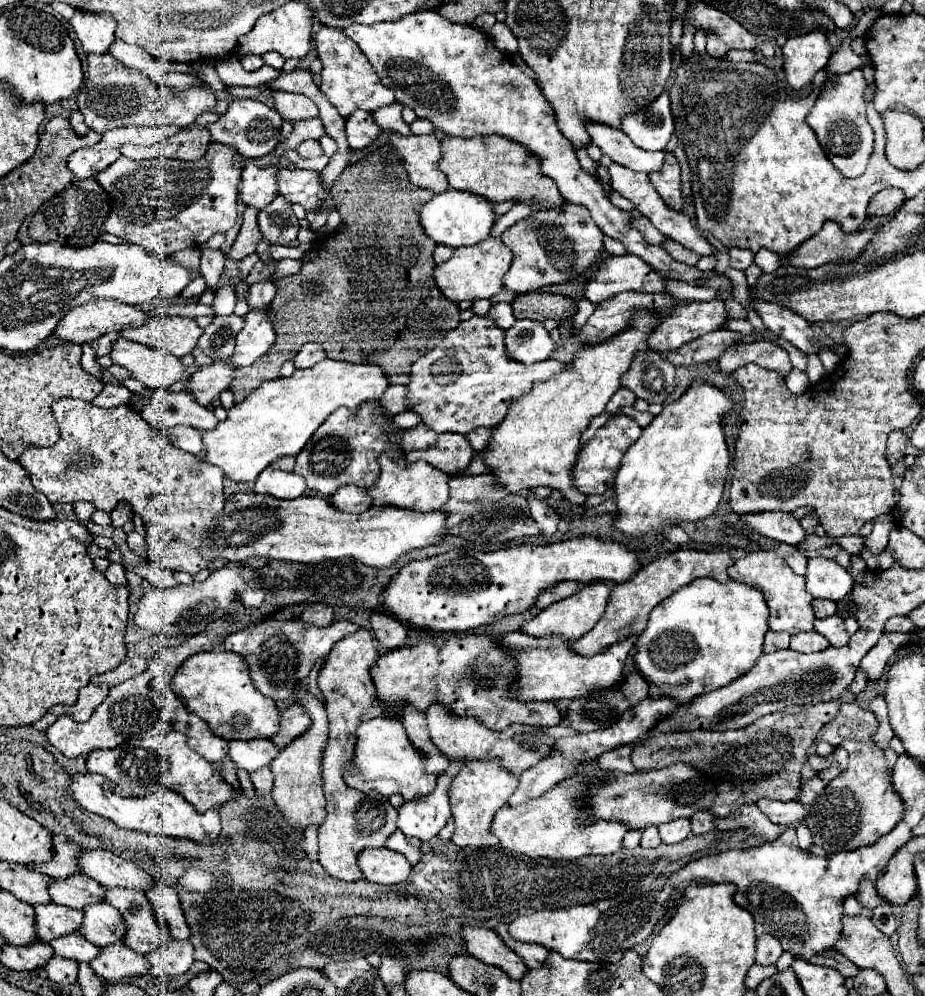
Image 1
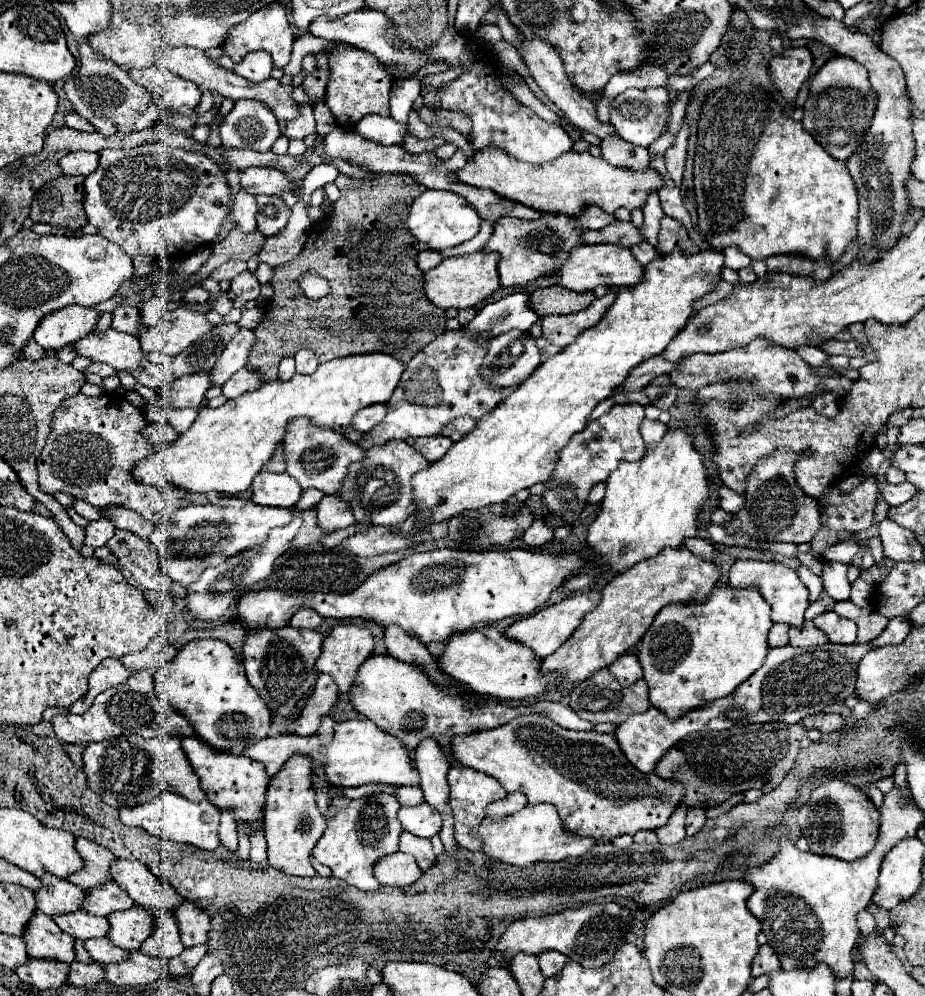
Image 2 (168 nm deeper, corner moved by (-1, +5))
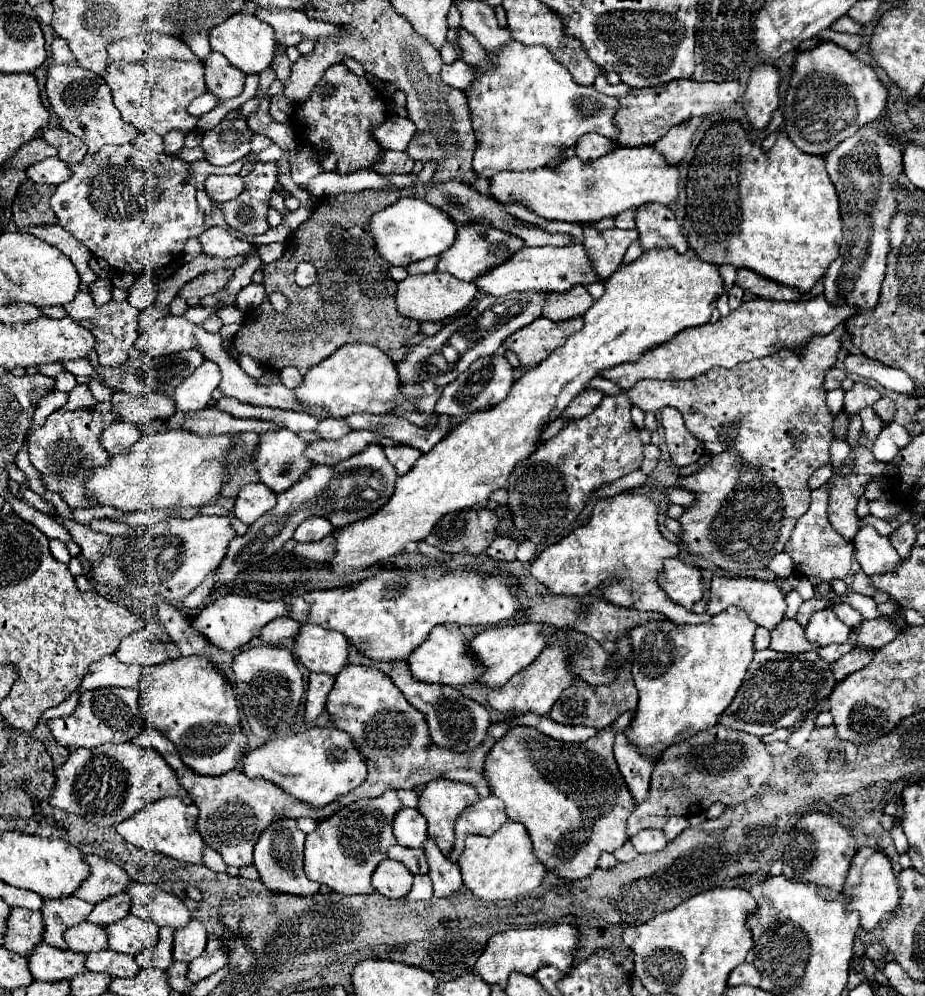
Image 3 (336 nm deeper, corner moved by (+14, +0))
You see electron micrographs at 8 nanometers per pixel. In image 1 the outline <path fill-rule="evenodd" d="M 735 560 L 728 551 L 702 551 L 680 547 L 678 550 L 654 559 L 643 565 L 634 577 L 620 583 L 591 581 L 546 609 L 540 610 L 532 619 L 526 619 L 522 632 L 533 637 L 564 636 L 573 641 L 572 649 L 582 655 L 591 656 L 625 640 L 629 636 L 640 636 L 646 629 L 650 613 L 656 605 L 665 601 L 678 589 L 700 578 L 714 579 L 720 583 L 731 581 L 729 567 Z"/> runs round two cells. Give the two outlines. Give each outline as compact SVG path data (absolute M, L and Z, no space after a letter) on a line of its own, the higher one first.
M685 546L654 559L652 563L643 565L631 579L615 584L610 583L611 592L603 616L594 624L590 632L573 641L572 649L582 655L591 656L629 636L640 636L646 629L649 615L656 605L665 601L678 589L700 578L714 579L720 583L731 581L728 570L734 563L735 560L728 551L702 551Z
M591 581L588 584L581 584L580 588L570 597L540 610L538 615L535 614L532 619L526 619L521 630L533 637L557 635L564 636L569 641L577 641L590 632L594 624L603 616L610 592L610 583L605 581Z

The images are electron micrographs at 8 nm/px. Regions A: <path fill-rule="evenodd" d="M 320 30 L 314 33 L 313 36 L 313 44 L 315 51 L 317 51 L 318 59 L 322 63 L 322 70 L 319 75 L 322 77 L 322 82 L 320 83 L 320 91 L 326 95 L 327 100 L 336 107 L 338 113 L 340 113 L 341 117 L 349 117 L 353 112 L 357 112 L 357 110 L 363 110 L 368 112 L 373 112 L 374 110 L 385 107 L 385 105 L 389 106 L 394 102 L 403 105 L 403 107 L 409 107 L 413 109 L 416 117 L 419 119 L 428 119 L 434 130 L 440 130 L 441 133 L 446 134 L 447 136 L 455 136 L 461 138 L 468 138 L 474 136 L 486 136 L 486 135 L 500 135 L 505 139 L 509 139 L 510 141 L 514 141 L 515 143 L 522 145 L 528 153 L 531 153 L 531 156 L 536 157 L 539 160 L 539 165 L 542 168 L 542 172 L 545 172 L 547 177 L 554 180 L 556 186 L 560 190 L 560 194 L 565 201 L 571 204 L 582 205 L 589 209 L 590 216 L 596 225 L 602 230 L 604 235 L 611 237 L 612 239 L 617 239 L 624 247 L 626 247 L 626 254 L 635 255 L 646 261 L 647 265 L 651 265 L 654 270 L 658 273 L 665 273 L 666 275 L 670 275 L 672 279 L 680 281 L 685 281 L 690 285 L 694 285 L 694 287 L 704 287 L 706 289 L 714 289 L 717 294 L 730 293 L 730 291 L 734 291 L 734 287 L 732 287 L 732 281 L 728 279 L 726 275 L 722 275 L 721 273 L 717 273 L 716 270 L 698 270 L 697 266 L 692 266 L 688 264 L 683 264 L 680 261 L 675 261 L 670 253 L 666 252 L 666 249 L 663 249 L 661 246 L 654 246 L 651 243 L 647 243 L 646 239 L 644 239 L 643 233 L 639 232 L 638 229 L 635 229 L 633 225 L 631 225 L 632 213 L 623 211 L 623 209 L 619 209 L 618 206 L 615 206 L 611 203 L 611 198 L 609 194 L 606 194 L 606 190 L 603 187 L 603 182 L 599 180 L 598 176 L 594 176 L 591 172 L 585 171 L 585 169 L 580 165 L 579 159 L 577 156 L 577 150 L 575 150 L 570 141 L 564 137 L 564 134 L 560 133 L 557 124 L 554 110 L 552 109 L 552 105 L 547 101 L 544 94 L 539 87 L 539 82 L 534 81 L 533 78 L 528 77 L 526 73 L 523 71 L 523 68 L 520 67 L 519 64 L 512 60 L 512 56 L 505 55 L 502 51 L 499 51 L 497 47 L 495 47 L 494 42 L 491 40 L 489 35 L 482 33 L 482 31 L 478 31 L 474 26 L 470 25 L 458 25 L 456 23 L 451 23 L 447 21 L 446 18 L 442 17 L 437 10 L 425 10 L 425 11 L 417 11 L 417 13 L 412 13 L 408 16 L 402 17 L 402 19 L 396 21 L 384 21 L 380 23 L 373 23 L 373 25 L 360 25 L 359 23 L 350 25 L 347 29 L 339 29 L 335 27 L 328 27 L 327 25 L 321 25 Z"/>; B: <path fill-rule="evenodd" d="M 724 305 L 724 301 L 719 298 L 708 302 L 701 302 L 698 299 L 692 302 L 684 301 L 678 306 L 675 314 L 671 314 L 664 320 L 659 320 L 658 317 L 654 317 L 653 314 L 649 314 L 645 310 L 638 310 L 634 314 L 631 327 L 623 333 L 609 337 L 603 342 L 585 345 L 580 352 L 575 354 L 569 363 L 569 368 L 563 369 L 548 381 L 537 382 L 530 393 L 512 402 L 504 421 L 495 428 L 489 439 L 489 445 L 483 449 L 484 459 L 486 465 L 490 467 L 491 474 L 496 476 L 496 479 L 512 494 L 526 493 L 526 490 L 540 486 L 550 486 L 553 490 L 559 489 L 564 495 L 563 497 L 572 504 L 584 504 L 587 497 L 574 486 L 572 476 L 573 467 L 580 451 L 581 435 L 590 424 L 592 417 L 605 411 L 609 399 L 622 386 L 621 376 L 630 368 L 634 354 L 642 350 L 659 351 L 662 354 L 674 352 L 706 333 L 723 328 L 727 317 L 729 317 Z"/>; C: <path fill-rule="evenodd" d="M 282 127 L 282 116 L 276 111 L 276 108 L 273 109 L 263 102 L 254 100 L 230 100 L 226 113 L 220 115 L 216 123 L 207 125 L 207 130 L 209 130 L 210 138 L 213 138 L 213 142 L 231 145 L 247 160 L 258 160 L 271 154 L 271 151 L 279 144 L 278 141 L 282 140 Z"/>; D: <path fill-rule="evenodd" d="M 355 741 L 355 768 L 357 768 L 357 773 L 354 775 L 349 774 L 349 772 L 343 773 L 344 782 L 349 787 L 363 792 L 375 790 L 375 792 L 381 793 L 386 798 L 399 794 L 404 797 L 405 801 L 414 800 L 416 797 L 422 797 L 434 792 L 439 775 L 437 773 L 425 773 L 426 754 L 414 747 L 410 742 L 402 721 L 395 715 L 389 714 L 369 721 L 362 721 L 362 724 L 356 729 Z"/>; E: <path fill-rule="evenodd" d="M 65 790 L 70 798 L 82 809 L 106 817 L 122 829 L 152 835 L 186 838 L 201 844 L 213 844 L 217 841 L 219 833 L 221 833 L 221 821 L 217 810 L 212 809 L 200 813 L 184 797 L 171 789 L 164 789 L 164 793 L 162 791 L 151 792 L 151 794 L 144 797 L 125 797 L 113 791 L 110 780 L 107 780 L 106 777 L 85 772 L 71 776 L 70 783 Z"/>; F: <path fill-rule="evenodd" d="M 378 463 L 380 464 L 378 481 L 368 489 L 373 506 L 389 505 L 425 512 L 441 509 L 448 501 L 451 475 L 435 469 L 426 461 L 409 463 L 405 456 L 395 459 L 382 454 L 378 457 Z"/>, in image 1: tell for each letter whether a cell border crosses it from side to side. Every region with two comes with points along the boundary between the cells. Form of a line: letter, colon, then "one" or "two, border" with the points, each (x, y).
A: two, border (344, 30), (366, 57), (379, 80), (392, 91), (395, 101)
B: two, border (661, 320), (644, 339), (649, 349)
C: one
D: one
E: one
F: one

